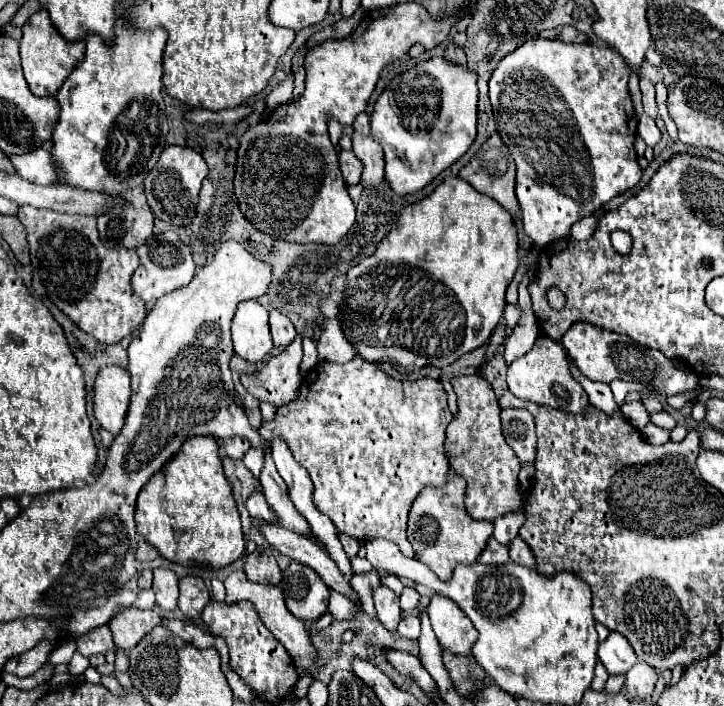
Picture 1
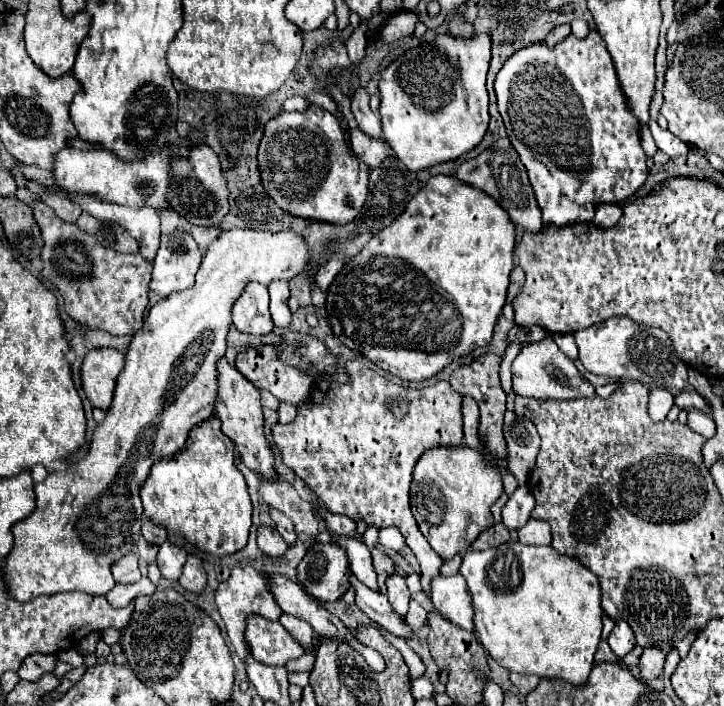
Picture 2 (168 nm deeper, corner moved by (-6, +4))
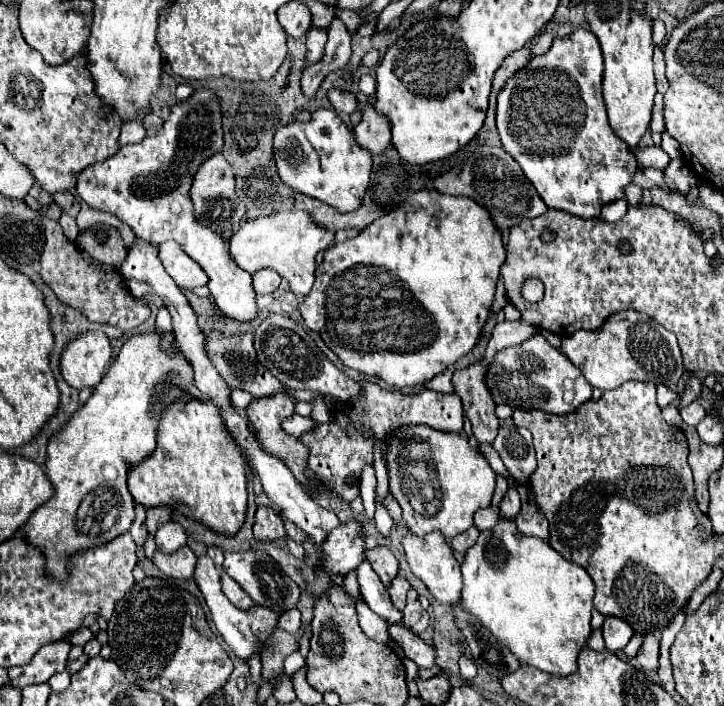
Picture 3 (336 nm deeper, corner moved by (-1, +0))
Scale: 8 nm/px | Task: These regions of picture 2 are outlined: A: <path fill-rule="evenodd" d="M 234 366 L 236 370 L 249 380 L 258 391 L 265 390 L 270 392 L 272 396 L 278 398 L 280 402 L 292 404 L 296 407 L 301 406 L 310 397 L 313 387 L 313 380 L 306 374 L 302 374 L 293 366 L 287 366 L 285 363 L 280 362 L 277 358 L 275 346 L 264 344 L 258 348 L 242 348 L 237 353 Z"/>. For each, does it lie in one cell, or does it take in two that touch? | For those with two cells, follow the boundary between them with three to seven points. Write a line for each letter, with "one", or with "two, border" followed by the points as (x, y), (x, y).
A: one

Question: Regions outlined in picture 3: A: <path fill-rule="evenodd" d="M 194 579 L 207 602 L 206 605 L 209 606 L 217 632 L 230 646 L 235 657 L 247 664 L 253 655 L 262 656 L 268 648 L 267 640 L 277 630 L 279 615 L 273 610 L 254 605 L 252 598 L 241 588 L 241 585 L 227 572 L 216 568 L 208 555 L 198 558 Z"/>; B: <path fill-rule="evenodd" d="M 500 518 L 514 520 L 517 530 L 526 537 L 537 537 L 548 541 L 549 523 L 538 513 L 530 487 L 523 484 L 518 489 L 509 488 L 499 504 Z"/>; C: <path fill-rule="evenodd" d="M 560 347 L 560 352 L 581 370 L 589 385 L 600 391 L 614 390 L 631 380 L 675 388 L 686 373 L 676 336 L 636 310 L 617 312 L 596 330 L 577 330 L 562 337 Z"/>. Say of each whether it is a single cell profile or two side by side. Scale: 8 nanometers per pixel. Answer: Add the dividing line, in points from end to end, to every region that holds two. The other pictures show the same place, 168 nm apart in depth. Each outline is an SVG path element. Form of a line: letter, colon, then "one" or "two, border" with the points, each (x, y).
A: two, border (221, 570), (219, 572), (219, 581), (222, 593), (240, 609), (247, 609), (253, 606)
B: two, border (518, 489), (521, 507), (514, 520)
C: one

